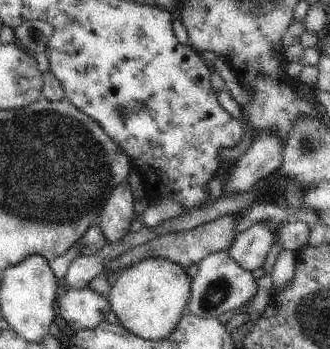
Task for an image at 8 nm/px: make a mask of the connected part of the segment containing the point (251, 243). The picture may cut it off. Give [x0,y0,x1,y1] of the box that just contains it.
[228,222,275,272]

